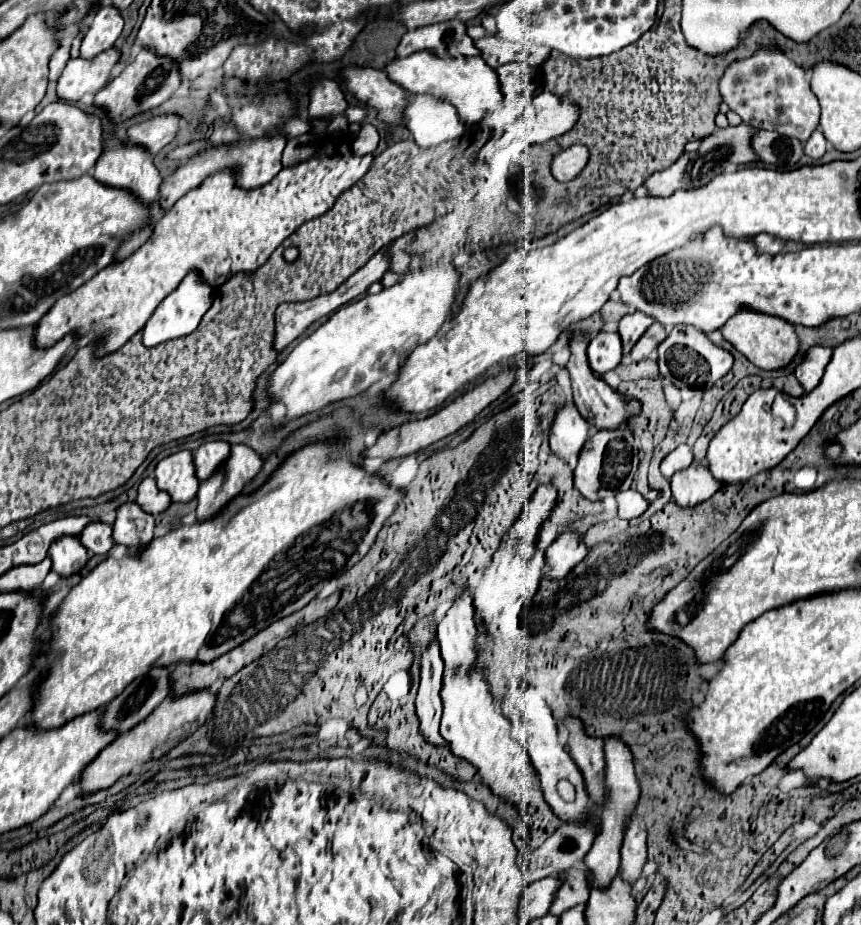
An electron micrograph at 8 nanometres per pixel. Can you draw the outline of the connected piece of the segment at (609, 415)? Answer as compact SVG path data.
M573 336L571 340L571 358L567 362L567 368L569 368L569 374L571 374L571 388L573 388L573 400L575 400L575 406L579 408L581 416L591 424L595 426L597 430L617 430L621 428L625 422L629 422L631 416L639 414L641 410L641 402L637 398L625 398L619 390L611 388L609 384L605 384L589 366L589 360L587 360L587 344L583 342L583 336Z

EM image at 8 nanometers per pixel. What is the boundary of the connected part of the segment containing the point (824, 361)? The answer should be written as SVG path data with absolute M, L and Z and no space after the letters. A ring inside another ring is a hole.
M813 346L807 350L803 360L797 364L795 376L801 382L805 392L813 390L819 384L823 372L825 372L825 366L829 364L829 358L831 358L831 348Z

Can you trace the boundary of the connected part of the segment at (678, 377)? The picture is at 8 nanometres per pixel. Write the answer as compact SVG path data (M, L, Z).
M675 326L671 334L659 344L659 372L663 378L671 380L679 388L687 386L693 390L705 390L723 378L733 366L731 352L713 344L703 332L695 326Z

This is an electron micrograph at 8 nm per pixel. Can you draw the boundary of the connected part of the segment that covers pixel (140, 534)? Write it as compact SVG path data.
M125 502L117 508L113 522L113 540L131 550L143 548L153 538L153 516L143 512L137 502Z

